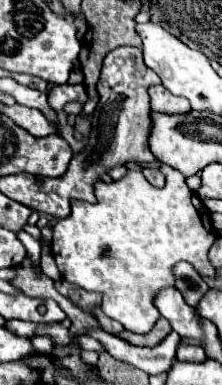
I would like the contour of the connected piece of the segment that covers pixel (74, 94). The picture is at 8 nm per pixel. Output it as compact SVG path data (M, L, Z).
M66 83L57 85L48 92L48 103L56 113L64 108L67 103L72 102L72 99L74 101L78 99L78 101L86 103L86 99L88 99L86 89L82 85L70 85Z

